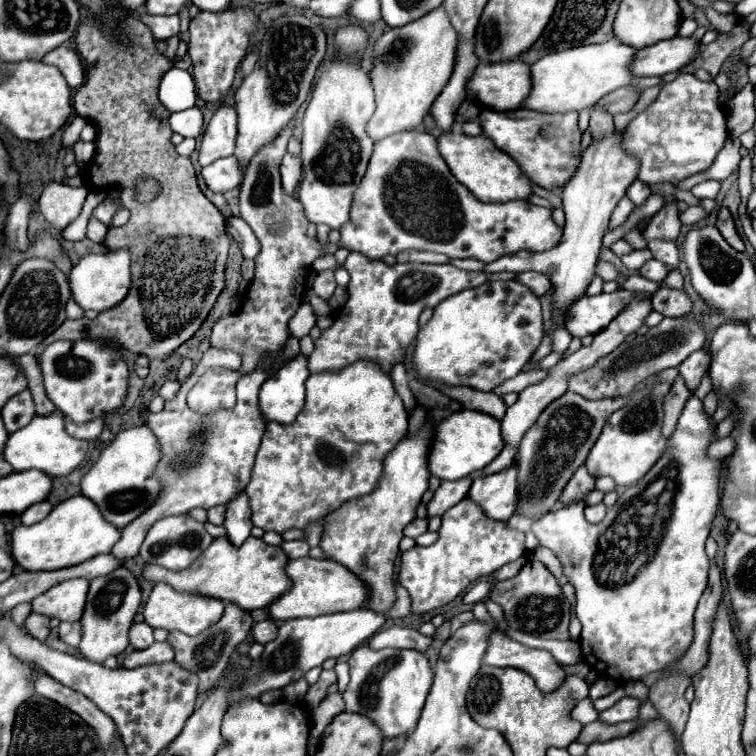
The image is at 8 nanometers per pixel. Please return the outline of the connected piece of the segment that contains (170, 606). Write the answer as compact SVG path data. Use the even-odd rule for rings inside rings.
M157 582L149 600L147 600L147 604L145 604L143 616L145 616L145 622L151 628L165 628L169 632L179 630L179 632L185 632L189 636L197 636L205 628L219 622L219 618L223 614L223 608L225 608L225 604L217 598L207 598L207 596L201 596L201 594L191 594L191 592L177 592L169 584Z

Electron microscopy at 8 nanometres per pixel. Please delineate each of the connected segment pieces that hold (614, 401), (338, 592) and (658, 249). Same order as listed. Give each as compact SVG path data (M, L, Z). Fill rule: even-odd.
M565 392L557 400L549 404L547 410L541 412L531 430L525 432L519 444L517 456L517 484L519 484L519 500L515 514L529 516L539 520L547 512L553 510L561 492L575 474L575 470L585 462L589 450L597 442L605 422L609 416L623 408L631 396L625 398L607 398L607 400L587 400L575 392Z
M299 558L289 560L287 574L293 580L289 592L279 596L271 606L269 614L273 620L291 620L291 618L305 618L305 616L321 616L321 614L335 614L345 610L355 610L367 604L367 584L359 580L351 570L343 568L335 560L315 560L315 558Z
M649 240L647 248L653 252L655 260L665 262L671 268L679 266L679 244L677 244L677 240Z

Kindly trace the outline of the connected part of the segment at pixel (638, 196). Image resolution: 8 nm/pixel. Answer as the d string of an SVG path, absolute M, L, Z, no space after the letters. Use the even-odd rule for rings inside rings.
M635 180L635 182L629 186L629 190L627 190L627 198L635 204L635 208L643 206L645 200L649 198L649 186L643 184L643 182L639 182L639 180Z

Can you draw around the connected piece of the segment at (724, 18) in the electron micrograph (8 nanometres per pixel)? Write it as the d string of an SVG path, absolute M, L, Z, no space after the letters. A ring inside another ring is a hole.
M710 7L702 10L709 22L721 33L730 32L738 23L735 14L721 14Z

